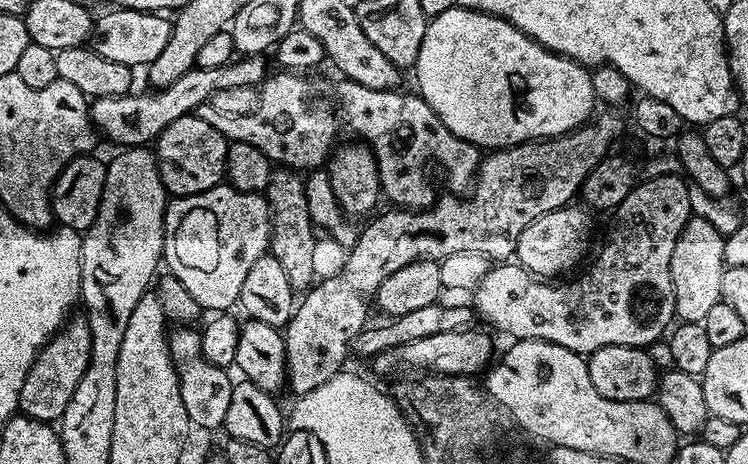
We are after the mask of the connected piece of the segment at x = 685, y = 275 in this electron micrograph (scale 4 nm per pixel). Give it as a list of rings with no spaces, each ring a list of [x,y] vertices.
[[[692,216],[674,242],[674,254],[670,254],[670,278],[674,288],[676,316],[685,324],[699,324],[706,313],[720,300],[722,274],[725,270],[724,237],[710,222]]]

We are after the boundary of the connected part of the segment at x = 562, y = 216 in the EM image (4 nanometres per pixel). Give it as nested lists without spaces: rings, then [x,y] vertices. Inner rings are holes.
[[[565,206],[550,214],[542,214],[542,218],[530,222],[530,226],[522,230],[514,256],[527,272],[537,278],[556,278],[559,272],[574,267],[583,258],[592,236],[592,220],[583,207],[576,207]]]

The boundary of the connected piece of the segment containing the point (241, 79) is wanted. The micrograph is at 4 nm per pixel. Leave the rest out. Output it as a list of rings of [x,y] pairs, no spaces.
[[[263,55],[244,56],[233,59],[232,63],[213,68],[192,68],[178,82],[171,86],[147,90],[148,92],[133,91],[126,96],[98,96],[91,101],[93,125],[101,137],[109,136],[116,146],[148,146],[155,141],[157,136],[183,116],[195,113],[197,106],[207,104],[218,90],[227,90],[229,86],[250,86],[256,88],[264,83]]]

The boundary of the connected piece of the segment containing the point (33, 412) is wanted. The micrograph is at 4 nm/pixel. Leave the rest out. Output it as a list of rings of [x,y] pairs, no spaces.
[[[69,319],[37,354],[36,361],[26,374],[26,382],[22,382],[18,408],[23,415],[35,420],[56,422],[66,410],[66,406],[70,406],[70,398],[74,398],[74,386],[78,386],[82,374],[86,374],[86,366],[90,362],[88,321],[79,319]]]

